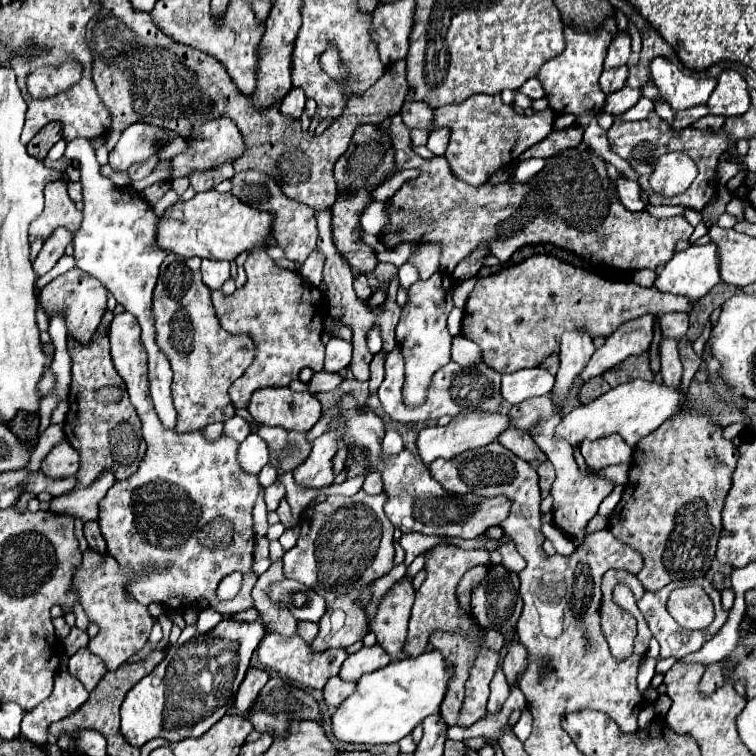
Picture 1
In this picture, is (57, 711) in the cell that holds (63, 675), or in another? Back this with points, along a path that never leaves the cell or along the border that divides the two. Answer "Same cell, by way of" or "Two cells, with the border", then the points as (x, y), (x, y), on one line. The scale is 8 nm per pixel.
Same cell, by way of (68, 696)

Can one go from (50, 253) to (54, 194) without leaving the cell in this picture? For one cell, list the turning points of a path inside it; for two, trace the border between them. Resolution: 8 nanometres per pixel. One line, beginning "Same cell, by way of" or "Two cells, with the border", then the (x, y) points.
Two cells, with the border (44, 240), (47, 240), (47, 237), (50, 237), (51, 233), (59, 227), (66, 227), (74, 234)

